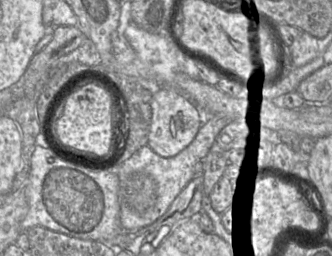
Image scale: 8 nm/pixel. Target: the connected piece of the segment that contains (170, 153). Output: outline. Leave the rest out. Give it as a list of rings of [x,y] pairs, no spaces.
[[[155,88],[151,100],[151,123],[147,146],[162,158],[171,158],[184,150],[195,138],[204,121],[199,107],[185,95],[170,88]]]

